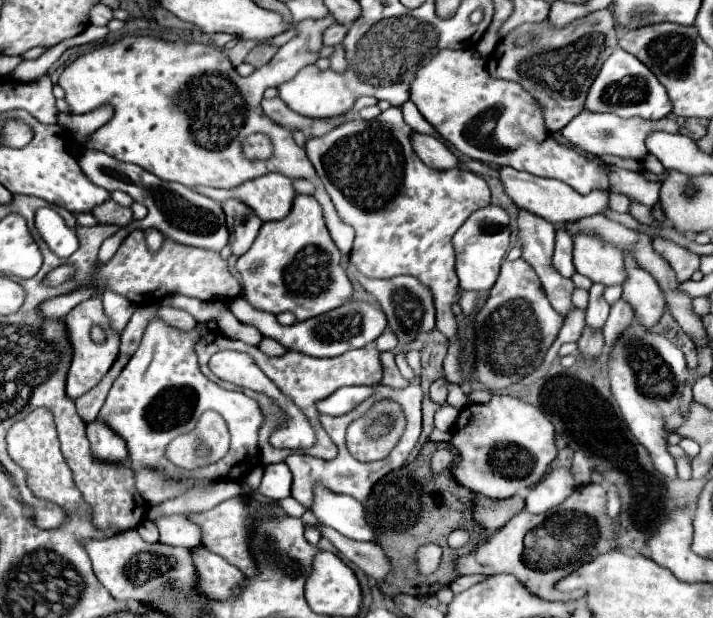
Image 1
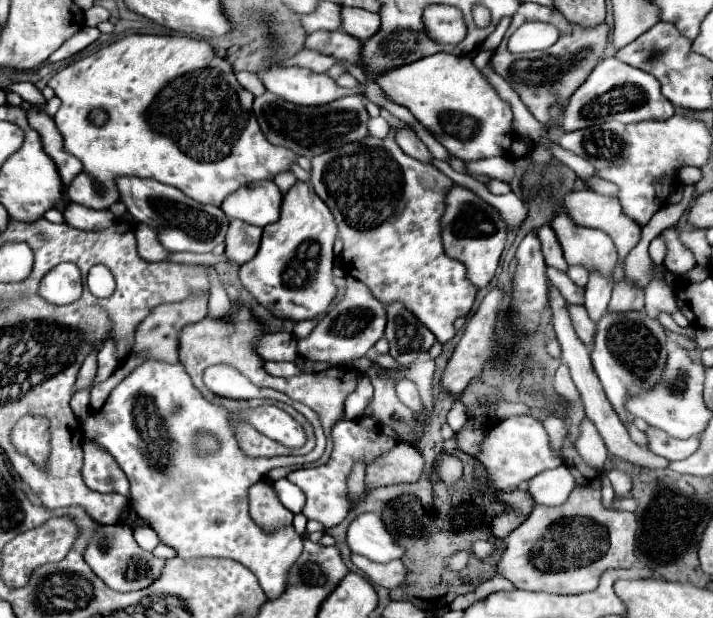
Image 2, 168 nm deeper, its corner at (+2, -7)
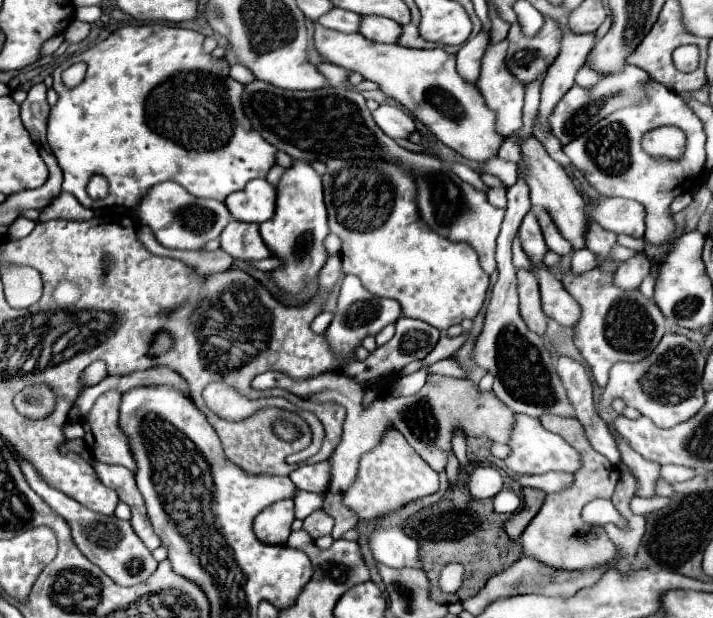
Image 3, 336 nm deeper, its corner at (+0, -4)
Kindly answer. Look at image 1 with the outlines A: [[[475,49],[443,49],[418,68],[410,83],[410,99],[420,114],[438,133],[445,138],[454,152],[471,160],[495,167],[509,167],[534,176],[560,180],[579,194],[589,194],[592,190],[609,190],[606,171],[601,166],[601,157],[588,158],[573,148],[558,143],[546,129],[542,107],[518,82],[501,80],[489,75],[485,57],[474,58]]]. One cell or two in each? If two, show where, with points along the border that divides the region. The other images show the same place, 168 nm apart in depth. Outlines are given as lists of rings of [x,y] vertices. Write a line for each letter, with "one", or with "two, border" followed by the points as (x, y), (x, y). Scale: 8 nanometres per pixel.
A: one

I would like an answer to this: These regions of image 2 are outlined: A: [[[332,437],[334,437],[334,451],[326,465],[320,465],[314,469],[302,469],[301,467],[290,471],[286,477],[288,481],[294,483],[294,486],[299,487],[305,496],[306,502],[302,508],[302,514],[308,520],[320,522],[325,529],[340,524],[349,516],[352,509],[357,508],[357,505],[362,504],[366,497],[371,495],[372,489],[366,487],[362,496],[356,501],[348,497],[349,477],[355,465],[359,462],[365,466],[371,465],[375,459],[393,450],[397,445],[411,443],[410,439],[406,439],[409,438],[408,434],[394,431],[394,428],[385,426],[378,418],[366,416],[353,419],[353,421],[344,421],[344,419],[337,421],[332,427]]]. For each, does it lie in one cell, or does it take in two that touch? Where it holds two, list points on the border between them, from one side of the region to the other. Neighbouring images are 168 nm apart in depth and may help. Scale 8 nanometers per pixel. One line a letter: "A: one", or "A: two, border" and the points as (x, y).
A: one

